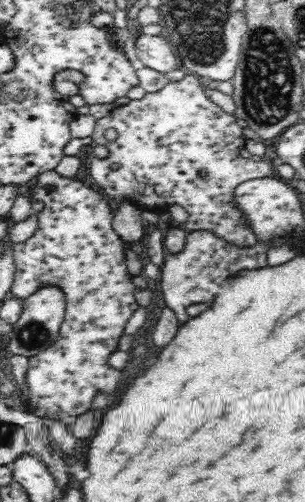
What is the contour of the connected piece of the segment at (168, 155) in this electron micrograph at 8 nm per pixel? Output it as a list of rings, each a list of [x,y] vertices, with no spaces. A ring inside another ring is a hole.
[[[187,73],[181,81],[169,82],[162,90],[147,93],[141,100],[131,100],[129,104],[117,107],[109,116],[97,119],[92,137],[98,145],[107,148],[108,156],[104,159],[92,157],[89,172],[109,197],[124,196],[121,200],[129,199],[151,212],[166,209],[170,204],[179,204],[188,214],[183,225],[188,232],[212,232],[231,246],[251,248],[255,246],[256,238],[246,228],[241,209],[235,205],[234,188],[249,179],[277,176],[276,170],[261,159],[254,162],[241,156],[246,141],[241,133],[242,127],[237,124],[233,114],[225,113],[205,96],[201,80]],[[114,163],[119,165],[118,170],[110,170]]]

